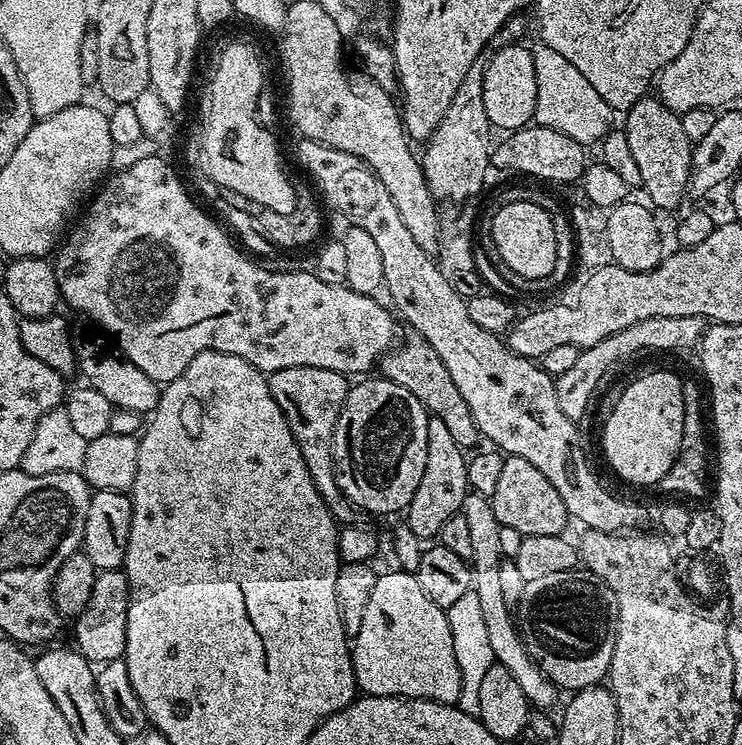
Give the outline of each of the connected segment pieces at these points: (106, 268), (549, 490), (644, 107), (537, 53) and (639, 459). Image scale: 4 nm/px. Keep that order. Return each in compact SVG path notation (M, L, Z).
M144 156L141 160L134 161L129 168L122 169L120 176L110 180L91 197L90 203L87 205L87 208L89 207L88 213L84 217L82 217L83 215L79 217L79 220L81 219L80 225L78 225L78 220L75 227L63 237L62 243L55 253L55 256L57 255L56 260L54 259L56 277L60 280L60 294L63 303L69 304L74 311L89 316L94 323L101 324L109 332L105 333L111 337L124 356L130 358L130 362L134 362L134 366L138 366L138 370L142 370L142 374L146 374L157 384L163 386L174 378L178 378L178 374L182 374L182 370L186 370L186 366L190 366L190 362L194 362L194 358L203 352L234 354L238 358L250 362L265 374L286 370L290 366L310 366L311 368L334 370L345 374L353 374L352 372L368 374L371 373L368 372L371 368L373 371L377 367L380 357L393 347L394 341L397 339L397 321L387 307L384 309L376 301L375 295L364 296L361 292L349 288L347 284L322 282L322 278L318 278L315 272L271 272L264 268L263 263L256 262L255 264L254 261L247 260L232 245L231 238L188 197L183 182L176 177L175 170L162 157Z
M505 455L502 462L502 471L499 472L498 486L492 496L494 518L498 518L501 527L509 527L520 532L521 536L530 534L561 535L564 527L570 524L570 517L566 510L566 502L554 490L554 485L546 479L542 470L537 470L526 462L526 458Z
M645 94L628 109L623 120L622 129L639 173L642 174L642 192L648 195L647 203L656 210L678 207L688 192L693 146L693 141L686 138L686 130L682 130L680 116L655 95Z
M537 43L532 48L532 57L534 78L538 82L535 123L542 128L558 130L558 134L566 134L566 138L574 138L574 142L579 144L599 145L613 127L614 109L602 102L602 94L590 86L586 74L580 73L564 55L558 54L558 50Z
M648 372L645 376L637 378L633 384L628 384L624 388L624 393L616 400L616 405L612 408L612 413L608 416L608 421L604 424L604 456L608 459L608 464L625 480L628 484L652 484L659 485L660 479L671 470L676 461L676 455L682 446L682 434L684 433L684 380L676 377L672 372Z

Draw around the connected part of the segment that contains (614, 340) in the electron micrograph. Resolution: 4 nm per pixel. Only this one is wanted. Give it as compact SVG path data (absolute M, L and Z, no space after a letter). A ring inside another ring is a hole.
M651 316L642 322L634 322L634 326L626 326L626 330L618 330L618 334L610 334L610 338L602 338L602 342L594 346L583 349L578 362L574 362L574 366L570 366L566 374L555 377L556 397L558 406L562 406L562 414L566 414L566 418L571 420L583 421L596 387L623 356L632 356L635 352L672 352L675 348L699 345L705 327L703 316Z

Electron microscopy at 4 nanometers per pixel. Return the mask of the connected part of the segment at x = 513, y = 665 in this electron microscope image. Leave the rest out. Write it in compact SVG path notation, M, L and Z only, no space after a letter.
M480 560L480 564L470 564L469 568L471 570L473 592L478 594L478 599L481 600L485 629L497 663L510 671L515 682L526 695L529 705L538 710L551 709L550 706L555 702L556 695L558 695L558 689L526 650L513 611L506 608L501 591L500 564L492 564L492 560Z

